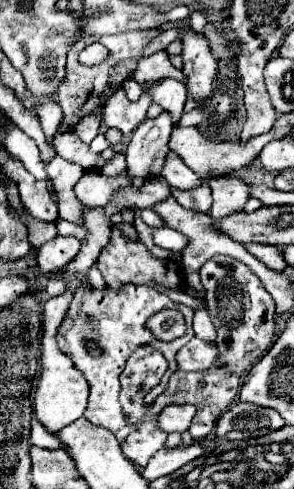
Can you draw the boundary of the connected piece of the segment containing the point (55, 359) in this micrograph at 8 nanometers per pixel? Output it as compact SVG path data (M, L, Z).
M65 291L63 295L53 297L47 303L43 303L43 357L41 357L43 371L39 377L37 391L35 391L35 413L37 413L37 421L49 433L57 433L65 425L79 419L87 407L87 397L89 397L87 379L83 377L83 373L79 373L79 369L75 369L73 361L57 347L57 339L55 339L57 329L69 311L71 299L73 299L73 293Z

